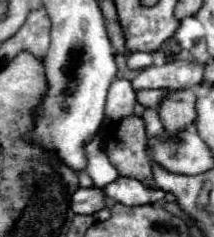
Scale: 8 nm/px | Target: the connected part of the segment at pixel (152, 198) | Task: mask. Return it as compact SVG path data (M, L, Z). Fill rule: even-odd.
M117 177L109 185L105 185L101 191L107 199L113 199L115 203L121 203L121 205L147 205L165 197L161 189L153 187L153 191L149 191L149 187L141 187L137 179L125 179L125 177Z

